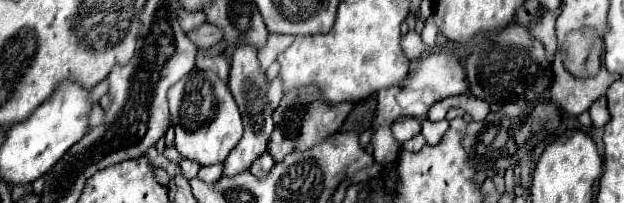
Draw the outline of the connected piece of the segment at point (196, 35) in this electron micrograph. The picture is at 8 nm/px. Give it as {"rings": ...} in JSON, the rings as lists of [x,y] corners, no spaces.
{"rings":[[[204,22],[204,24],[200,24],[198,28],[194,28],[192,32],[188,32],[188,38],[190,38],[198,48],[204,48],[204,50],[206,50],[206,48],[222,42],[222,30],[216,28],[216,26],[212,26],[212,24],[208,24],[208,22]]]}

